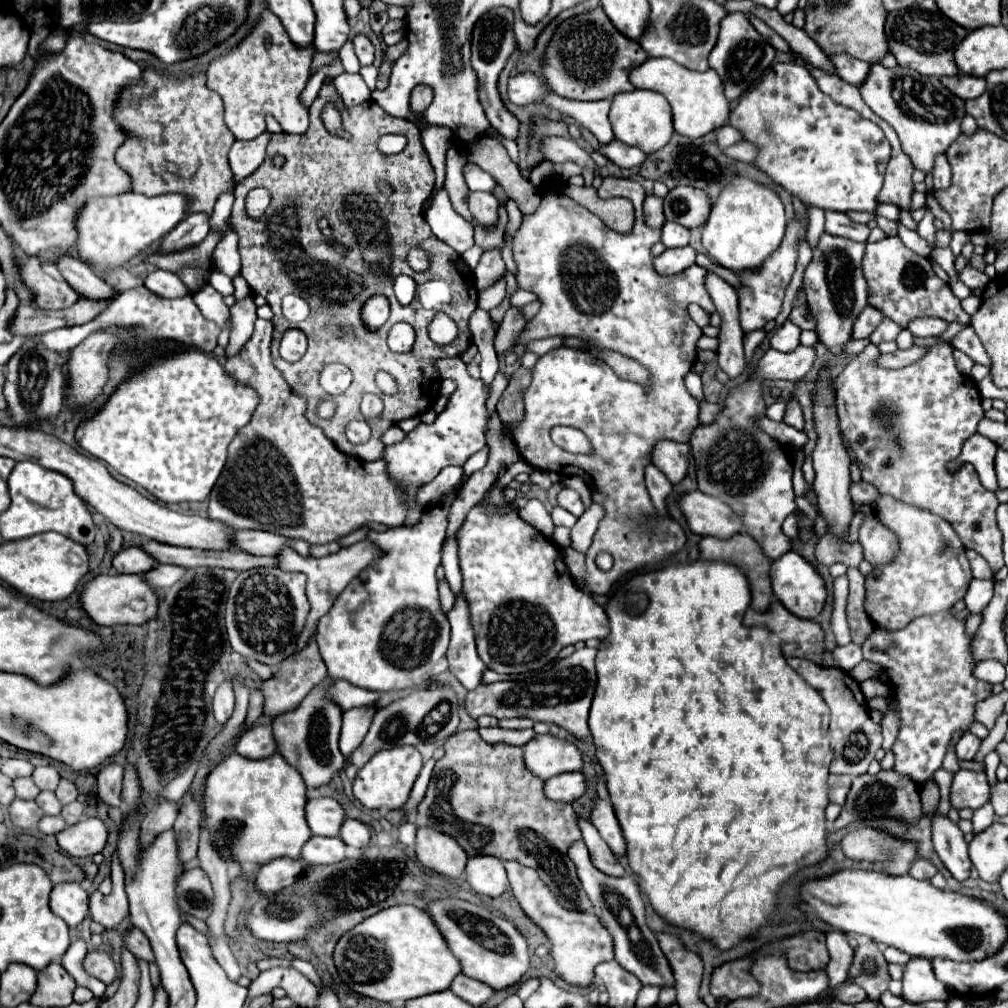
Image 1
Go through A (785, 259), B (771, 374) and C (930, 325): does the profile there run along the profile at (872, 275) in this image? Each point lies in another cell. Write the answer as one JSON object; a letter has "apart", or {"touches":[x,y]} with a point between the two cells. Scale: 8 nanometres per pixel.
{"A":"apart","B":"apart","C":{"touches":[927,316]}}

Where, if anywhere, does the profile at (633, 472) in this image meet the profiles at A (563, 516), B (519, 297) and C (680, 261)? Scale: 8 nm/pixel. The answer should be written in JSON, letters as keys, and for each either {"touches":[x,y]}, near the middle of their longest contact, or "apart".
{"A":"apart","B":{"touches":[530,291]},"C":{"touches":[668,275]}}

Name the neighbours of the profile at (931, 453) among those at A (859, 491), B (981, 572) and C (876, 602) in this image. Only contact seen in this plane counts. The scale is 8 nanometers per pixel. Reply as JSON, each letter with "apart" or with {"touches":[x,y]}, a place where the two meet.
{"A":{"touches":[871,484]},"B":{"touches":[982,557]},"C":{"touches":[928,511]}}

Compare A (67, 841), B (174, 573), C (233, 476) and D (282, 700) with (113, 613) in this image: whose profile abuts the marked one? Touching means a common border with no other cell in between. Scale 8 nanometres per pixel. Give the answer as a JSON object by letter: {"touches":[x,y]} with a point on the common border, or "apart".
{"A":"apart","B":{"touches":[148,583]},"C":"apart","D":"apart"}

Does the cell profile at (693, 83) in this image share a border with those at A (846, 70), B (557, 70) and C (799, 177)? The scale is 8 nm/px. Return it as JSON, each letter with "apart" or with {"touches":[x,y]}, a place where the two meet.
{"A":"apart","B":{"touches":[632,70]},"C":{"touches":[729,114]}}

